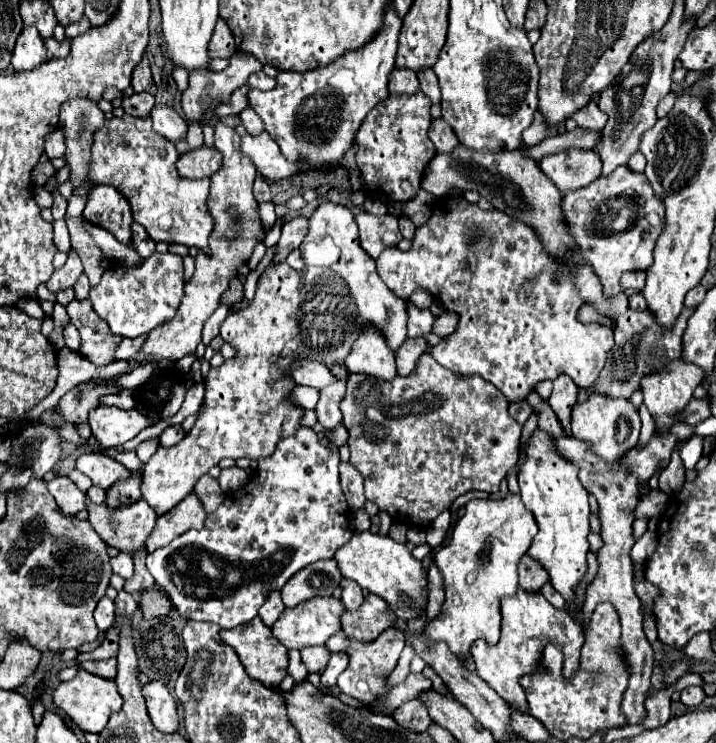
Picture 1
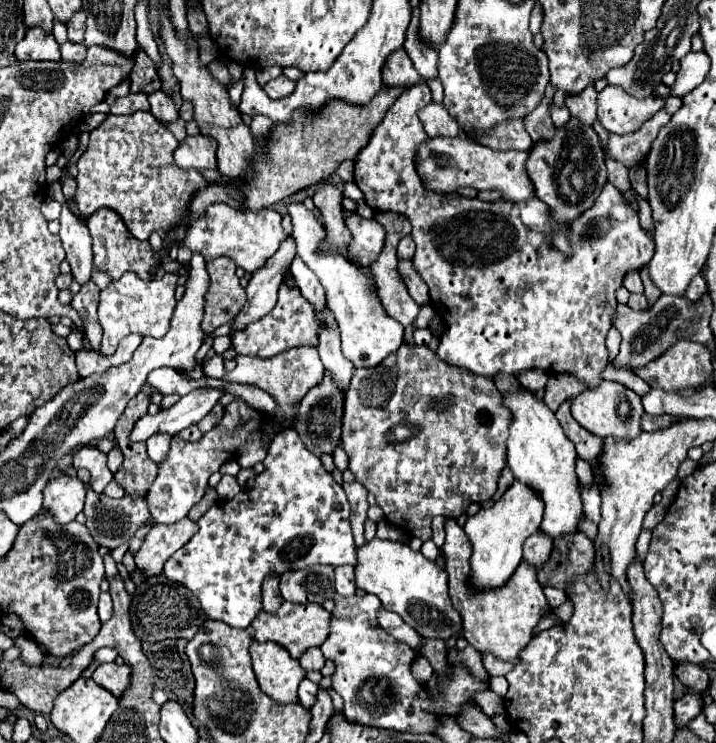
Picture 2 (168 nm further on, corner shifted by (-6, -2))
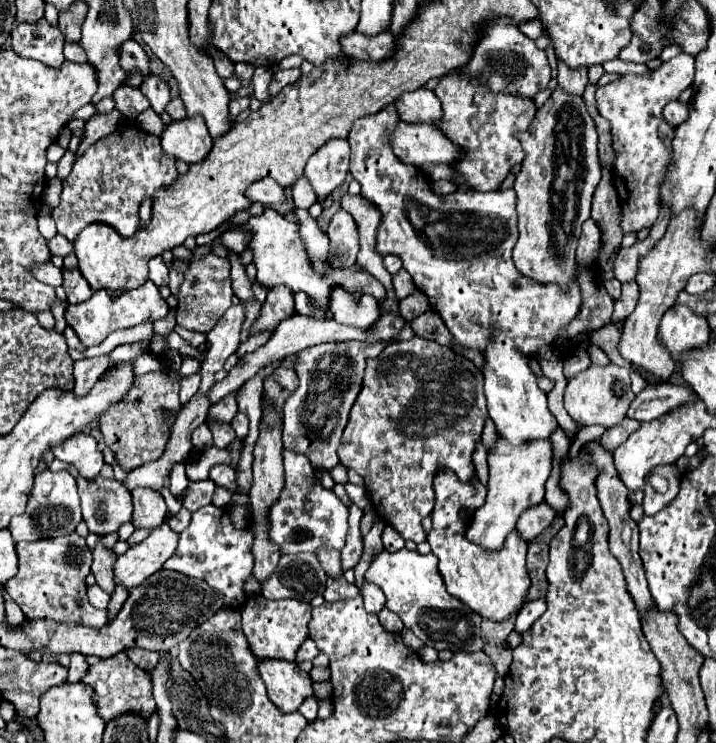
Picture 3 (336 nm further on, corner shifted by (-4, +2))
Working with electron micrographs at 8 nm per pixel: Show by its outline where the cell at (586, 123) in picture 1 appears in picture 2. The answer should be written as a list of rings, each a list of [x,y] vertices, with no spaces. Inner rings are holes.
[[[589,85],[581,95],[569,95],[565,105],[581,123],[593,125],[597,121],[597,91],[593,85]]]

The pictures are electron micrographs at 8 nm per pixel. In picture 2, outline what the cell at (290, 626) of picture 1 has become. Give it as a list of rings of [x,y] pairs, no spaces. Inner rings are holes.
[[[283,603],[277,613],[261,611],[251,627],[255,629],[257,641],[275,641],[275,643],[283,645],[295,659],[299,659],[309,647],[321,647],[321,643],[329,637],[329,619],[331,617],[333,615],[317,603],[307,603],[307,605]]]

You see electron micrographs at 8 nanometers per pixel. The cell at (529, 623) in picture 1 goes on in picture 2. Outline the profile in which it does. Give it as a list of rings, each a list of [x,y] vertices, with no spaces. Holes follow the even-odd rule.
[[[447,519],[445,533],[447,533],[447,537],[445,537],[445,545],[441,547],[441,553],[447,559],[449,595],[451,595],[453,607],[461,613],[465,639],[479,653],[491,653],[501,661],[509,661],[509,663],[517,665],[519,653],[533,639],[535,627],[541,623],[543,617],[553,613],[553,609],[549,609],[549,605],[545,601],[543,587],[537,583],[535,567],[521,563],[517,567],[517,573],[511,577],[511,581],[505,587],[473,593],[473,591],[469,591],[469,585],[467,585],[471,543],[469,543],[465,531],[455,523],[455,519]]]

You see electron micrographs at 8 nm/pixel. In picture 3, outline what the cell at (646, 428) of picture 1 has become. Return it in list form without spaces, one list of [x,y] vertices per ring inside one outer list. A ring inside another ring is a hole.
[[[663,383],[657,387],[645,387],[631,403],[631,407],[627,409],[627,417],[635,419],[635,421],[653,421],[661,415],[665,415],[667,411],[695,399],[697,395],[689,389],[689,387],[677,387],[671,383]]]

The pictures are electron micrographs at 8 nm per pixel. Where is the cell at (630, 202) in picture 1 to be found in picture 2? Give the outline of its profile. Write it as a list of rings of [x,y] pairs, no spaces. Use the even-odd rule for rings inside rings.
[[[417,83],[413,87],[403,89],[403,93],[395,99],[395,103],[385,113],[381,125],[375,129],[375,133],[373,133],[371,141],[367,143],[367,147],[363,147],[361,153],[357,155],[357,159],[355,159],[355,183],[363,191],[365,203],[371,209],[401,213],[401,215],[409,217],[409,221],[413,225],[411,235],[417,243],[417,251],[413,255],[413,267],[429,287],[431,307],[435,309],[435,305],[437,305],[437,311],[441,311],[441,319],[447,323],[445,335],[441,335],[441,343],[439,343],[439,349],[437,349],[439,359],[449,363],[449,365],[463,367],[463,369],[469,369],[477,375],[485,375],[485,377],[495,377],[497,373],[517,375],[517,373],[527,371],[527,369],[541,369],[549,375],[571,373],[575,379],[579,379],[583,385],[587,385],[587,389],[599,387],[601,381],[603,381],[601,373],[609,365],[609,351],[607,351],[607,345],[605,345],[605,337],[607,337],[607,331],[613,327],[613,315],[617,313],[615,291],[623,285],[623,279],[629,271],[639,271],[641,267],[645,267],[649,263],[649,259],[653,259],[655,241],[653,241],[651,233],[641,227],[639,211],[631,203],[625,201],[623,193],[615,185],[611,185],[607,181],[601,195],[595,199],[593,207],[589,207],[589,211],[583,211],[577,219],[573,219],[573,223],[569,227],[565,227],[565,235],[567,235],[569,245],[571,245],[571,255],[563,257],[559,251],[553,251],[553,231],[559,231],[561,227],[557,227],[557,223],[553,223],[553,215],[549,215],[549,207],[545,207],[545,203],[541,203],[539,199],[527,199],[527,201],[521,201],[521,203],[511,203],[511,201],[499,199],[499,201],[493,201],[493,203],[485,203],[485,201],[479,201],[479,199],[453,197],[453,201],[455,201],[453,203],[451,197],[437,195],[437,193],[425,189],[419,175],[417,175],[417,169],[415,169],[415,155],[417,155],[417,147],[421,147],[421,143],[425,143],[429,139],[425,135],[423,125],[421,125],[419,109],[427,107],[431,101],[433,101],[433,97],[431,97],[431,89],[429,89],[427,83]]]

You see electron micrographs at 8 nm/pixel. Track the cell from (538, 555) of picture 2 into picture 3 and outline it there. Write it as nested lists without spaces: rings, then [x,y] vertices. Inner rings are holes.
[[[545,501],[531,507],[531,511],[523,511],[523,515],[519,517],[519,523],[517,523],[517,529],[519,529],[519,535],[525,539],[525,541],[531,541],[535,539],[541,531],[545,531],[553,517],[557,513],[553,511],[553,507],[549,507]]]

